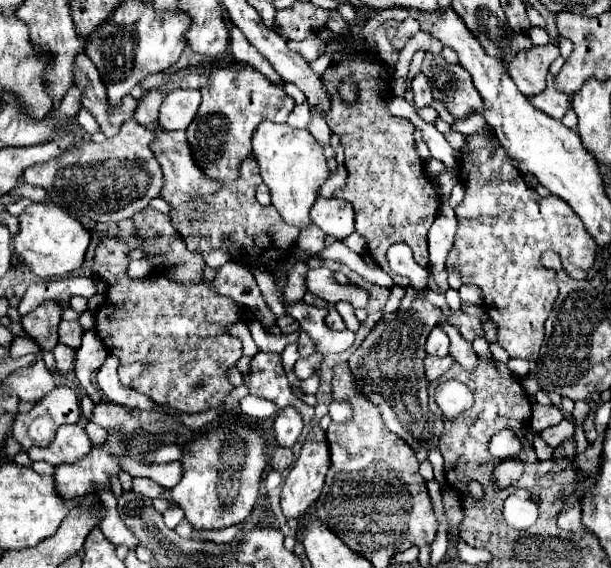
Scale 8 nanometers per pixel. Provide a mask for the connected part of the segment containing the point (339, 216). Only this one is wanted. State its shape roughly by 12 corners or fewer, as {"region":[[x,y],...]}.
{"region":[[317,197],[311,219],[327,235],[355,229],[349,201]]}

